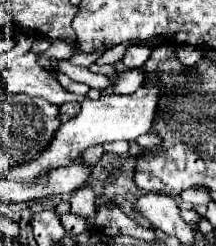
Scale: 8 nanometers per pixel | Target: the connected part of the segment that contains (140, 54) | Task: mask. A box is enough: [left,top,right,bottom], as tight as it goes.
[123,45,151,69]

